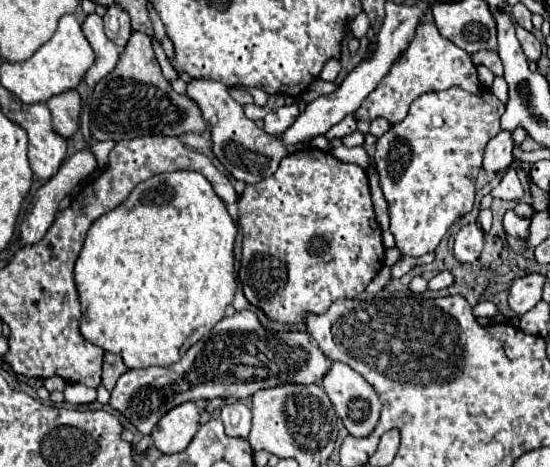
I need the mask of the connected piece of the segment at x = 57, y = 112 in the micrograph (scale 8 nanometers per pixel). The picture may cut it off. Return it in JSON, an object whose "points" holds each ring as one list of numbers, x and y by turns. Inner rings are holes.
{"points":[[75,89,59,93,47,101,53,117,53,129,63,135,71,137,79,129,79,113,81,113,81,97]]}

